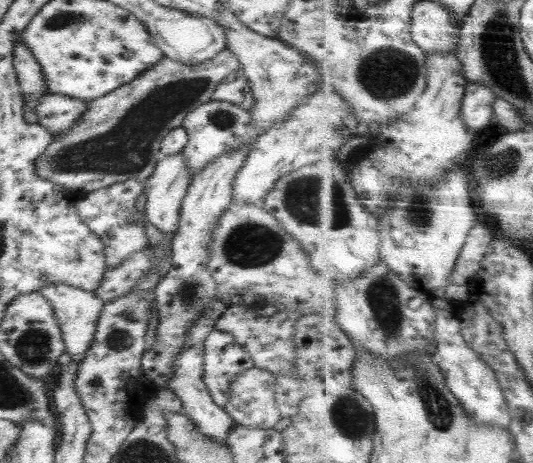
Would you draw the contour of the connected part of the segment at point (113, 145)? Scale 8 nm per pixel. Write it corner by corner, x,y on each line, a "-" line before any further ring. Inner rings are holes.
228,48
223,49
213,59
193,67
183,65
162,57
157,65
143,72
134,81
112,90
110,93
88,102
82,117
65,130
65,133
53,137
51,144
36,160
35,172
39,178
63,185
69,191
93,192
103,187
136,178
143,182
156,168
155,154
160,152
161,141
175,128
182,127
187,113
199,105
210,101
215,87
223,80
241,70
237,55

